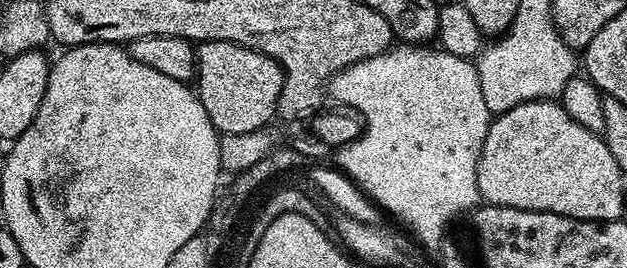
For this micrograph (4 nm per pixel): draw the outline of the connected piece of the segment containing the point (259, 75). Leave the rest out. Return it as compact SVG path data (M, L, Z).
M224 40L197 43L196 93L219 135L266 130L278 114L285 79L281 64L258 50Z

